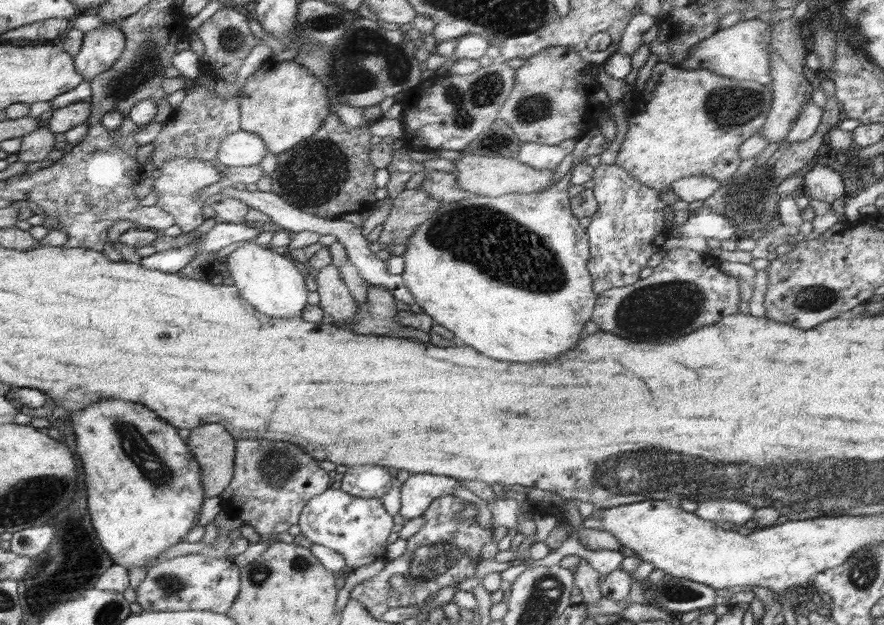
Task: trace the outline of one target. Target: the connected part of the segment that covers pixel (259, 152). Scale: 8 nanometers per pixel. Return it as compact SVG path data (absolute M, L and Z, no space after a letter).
M244 130L222 140L215 159L226 166L256 166L267 154L265 143L256 135Z

